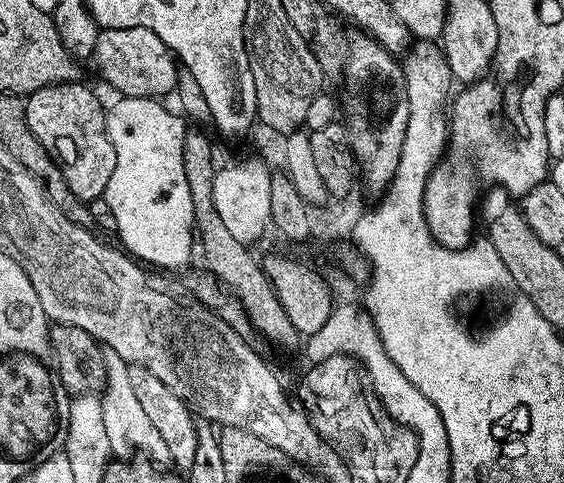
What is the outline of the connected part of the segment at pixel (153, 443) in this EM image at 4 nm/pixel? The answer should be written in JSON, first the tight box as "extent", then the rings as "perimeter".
{"extent":[99,348,172,466],"perimeter":[[[104,348],[103,358],[105,359],[106,387],[99,398],[102,403],[105,435],[108,436],[112,456],[118,460],[130,460],[134,455],[140,455],[156,466],[170,466],[172,462],[169,447],[166,446],[165,439],[158,434],[157,427],[146,416],[137,395],[134,394],[133,383],[129,378],[130,365],[121,359],[121,355],[109,348]]]}

